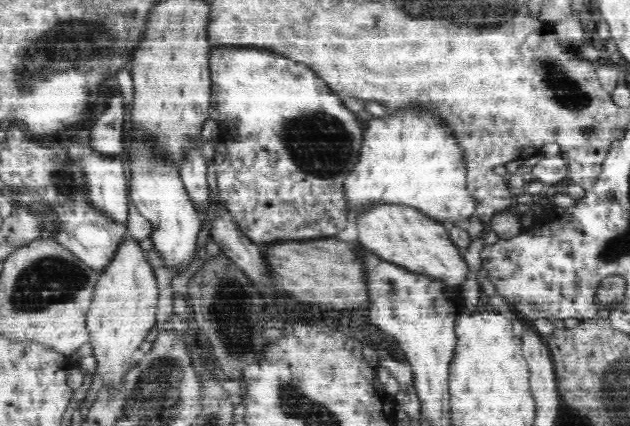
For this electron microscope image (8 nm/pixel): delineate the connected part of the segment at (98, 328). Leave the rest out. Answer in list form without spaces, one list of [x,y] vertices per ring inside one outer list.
[[[129,234],[126,242],[119,247],[115,258],[106,266],[106,269],[98,272],[98,282],[95,284],[94,295],[86,316],[86,327],[90,336],[90,343],[93,347],[93,356],[97,360],[97,374],[101,374],[107,382],[107,386],[113,388],[121,384],[123,374],[131,368],[131,356],[137,348],[143,344],[149,331],[156,324],[159,284],[153,267],[147,261],[145,250]]]

